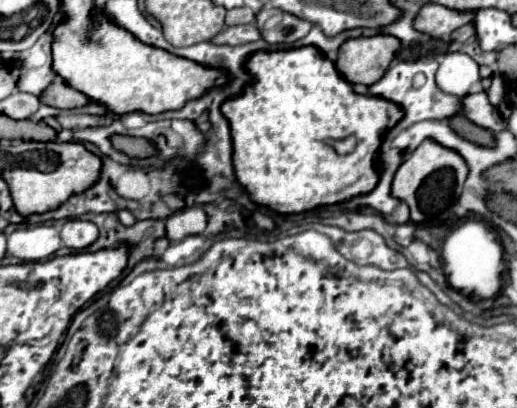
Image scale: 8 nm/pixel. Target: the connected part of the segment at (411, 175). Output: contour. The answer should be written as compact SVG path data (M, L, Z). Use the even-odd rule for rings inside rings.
M424 141L416 151L408 155L408 159L400 165L392 181L392 195L410 205L410 217L416 225L440 225L450 217L438 217L438 213L446 211L456 197L464 189L464 181L468 175L466 161L452 149L444 149L434 141Z

